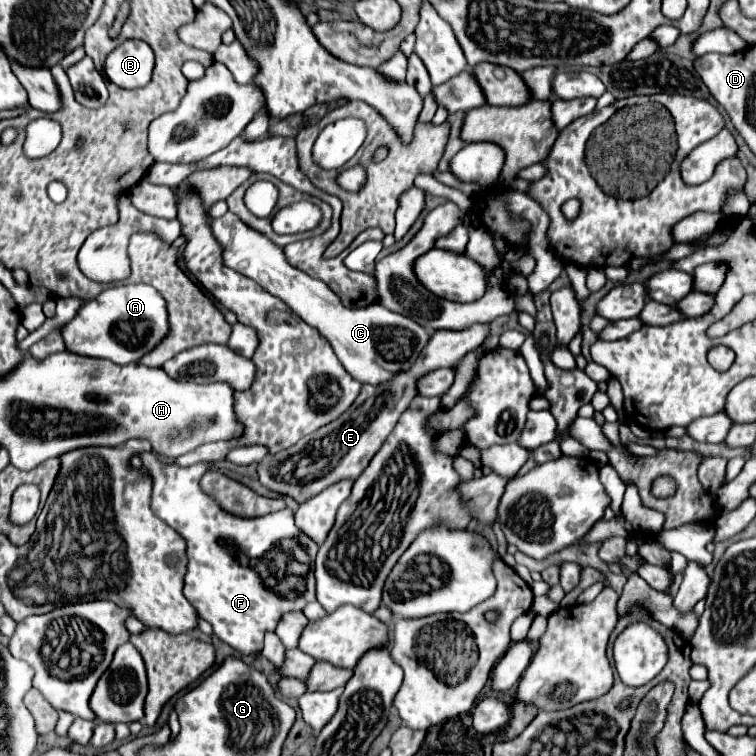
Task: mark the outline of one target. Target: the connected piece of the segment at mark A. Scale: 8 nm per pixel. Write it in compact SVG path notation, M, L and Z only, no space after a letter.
M148 284L108 288L98 298L84 302L78 314L60 328L68 352L90 358L106 358L120 366L138 362L166 336L166 332L168 332L166 302Z

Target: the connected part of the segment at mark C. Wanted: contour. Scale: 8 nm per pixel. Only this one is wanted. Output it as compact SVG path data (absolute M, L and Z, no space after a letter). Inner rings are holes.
M226 212L222 218L212 222L212 234L224 248L224 264L252 280L264 290L282 298L306 324L314 326L332 344L338 360L344 364L348 374L362 384L384 384L398 372L414 366L416 356L428 342L428 332L414 320L396 314L382 304L374 302L364 308L346 308L338 296L316 278L292 268L284 258L280 246L268 240L264 234L248 228L236 214Z

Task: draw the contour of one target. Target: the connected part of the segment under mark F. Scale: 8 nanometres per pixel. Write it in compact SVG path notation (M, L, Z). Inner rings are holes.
M140 452L144 468L148 468L154 480L152 510L168 526L172 526L188 542L188 574L184 578L184 596L196 608L198 616L212 624L214 634L230 644L234 650L246 656L258 656L264 648L264 634L276 630L282 614L292 610L304 610L308 602L316 600L316 579L314 560L318 546L302 536L294 524L294 514L290 508L280 512L260 516L254 520L234 518L218 508L218 504L200 492L200 476L210 470L210 462L198 462L188 468L174 464L162 464L152 452ZM284 538L296 538L304 542L308 556L312 560L306 577L304 594L292 600L282 600L278 594L264 586L262 578L252 570L252 562L262 558L276 542Z

